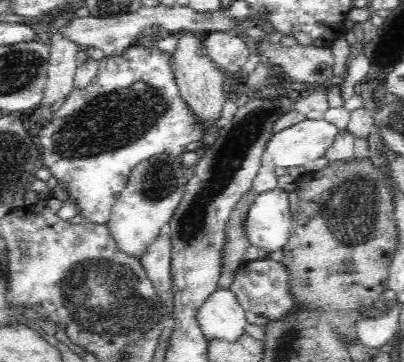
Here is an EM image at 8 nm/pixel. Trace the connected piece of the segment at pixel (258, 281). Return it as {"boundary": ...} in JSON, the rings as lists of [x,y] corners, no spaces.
{"boundary":[[[264,258],[253,262],[243,262],[233,276],[230,288],[237,296],[246,313],[246,320],[262,326],[265,322],[281,317],[292,306],[286,292],[286,271],[279,261]]]}

